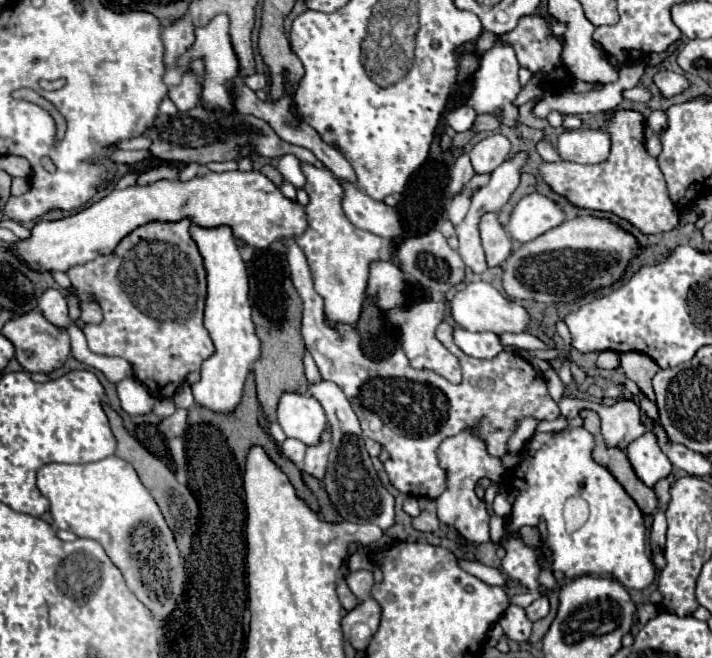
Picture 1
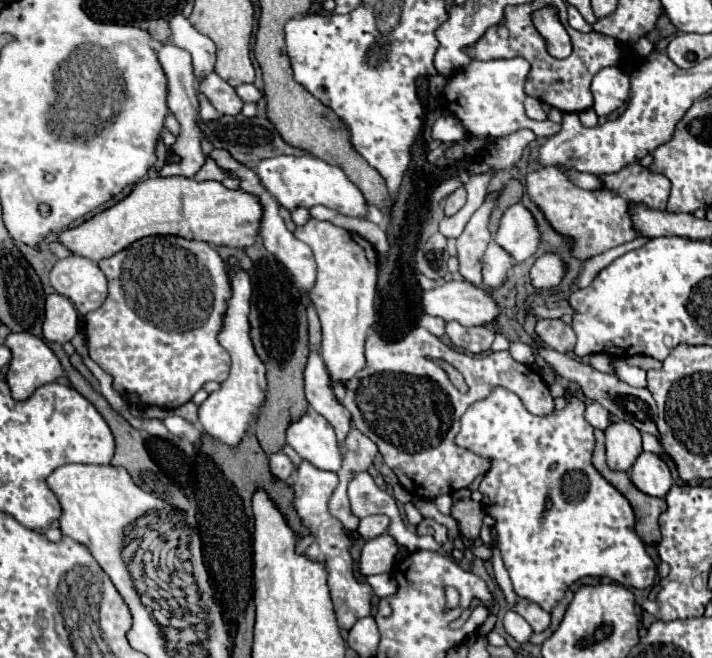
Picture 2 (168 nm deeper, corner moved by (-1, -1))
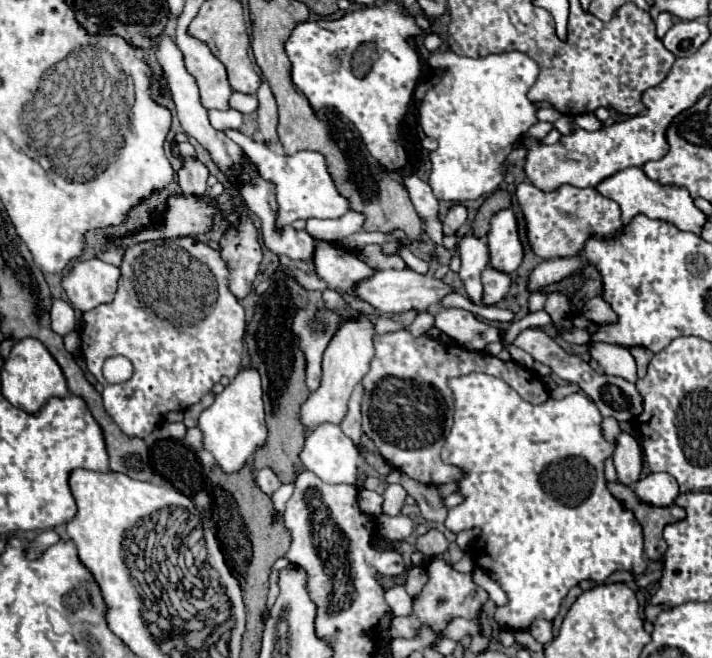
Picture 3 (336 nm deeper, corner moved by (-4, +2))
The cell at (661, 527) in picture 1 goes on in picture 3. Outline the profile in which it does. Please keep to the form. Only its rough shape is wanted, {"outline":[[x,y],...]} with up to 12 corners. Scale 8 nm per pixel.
{"outline":[[667,472],[639,478],[633,490],[653,506],[671,506],[679,494]]}

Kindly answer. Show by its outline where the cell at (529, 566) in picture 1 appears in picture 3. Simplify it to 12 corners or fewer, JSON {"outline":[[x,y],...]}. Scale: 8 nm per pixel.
{"outline":[[451,378],[451,532],[507,592],[553,620],[581,580],[643,574],[605,484],[615,444],[583,392],[533,406]]}

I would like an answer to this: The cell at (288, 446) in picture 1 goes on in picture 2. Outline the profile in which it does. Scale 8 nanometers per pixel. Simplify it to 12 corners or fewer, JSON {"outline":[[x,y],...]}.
{"outline":[[284,453],[270,455],[270,473],[284,481],[294,465]]}

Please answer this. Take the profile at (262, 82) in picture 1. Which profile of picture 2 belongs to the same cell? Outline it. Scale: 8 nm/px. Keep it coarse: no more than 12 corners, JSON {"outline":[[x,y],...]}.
{"outline":[[254,85],[236,87],[244,103],[258,103],[262,93]]}

